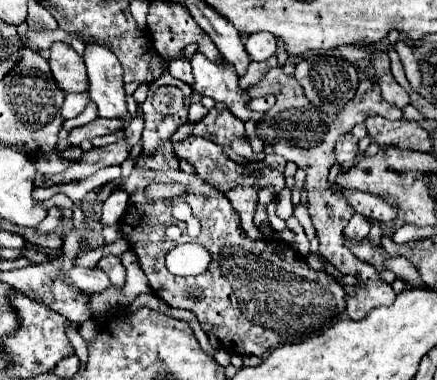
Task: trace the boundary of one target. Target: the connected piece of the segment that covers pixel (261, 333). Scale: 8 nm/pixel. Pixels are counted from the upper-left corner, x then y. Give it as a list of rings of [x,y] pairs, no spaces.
[[[167,72],[151,84],[149,96],[141,106],[145,112],[145,130],[141,144],[145,146],[143,152],[147,156],[139,158],[135,168],[159,168],[159,172],[163,172],[163,180],[159,182],[181,182],[189,186],[189,192],[177,200],[187,202],[193,210],[193,216],[199,218],[201,234],[197,238],[191,238],[191,242],[207,246],[213,254],[213,260],[205,274],[193,278],[177,278],[165,268],[165,254],[175,246],[171,240],[165,240],[165,230],[177,222],[171,214],[175,202],[147,202],[143,198],[143,190],[151,182],[143,180],[139,172],[131,172],[131,176],[121,182],[121,188],[129,194],[129,210],[123,216],[125,228],[121,228],[121,232],[131,250],[135,250],[135,254],[139,256],[141,268],[147,274],[153,294],[167,302],[171,308],[191,310],[201,322],[201,328],[209,336],[215,336],[229,354],[263,356],[277,344],[299,342],[321,334],[325,328],[335,324],[335,316],[339,316],[347,306],[343,286],[327,272],[309,268],[287,242],[275,238],[251,240],[241,228],[239,212],[225,198],[225,194],[221,194],[211,184],[205,184],[201,178],[181,172],[175,154],[169,148],[169,138],[183,122],[187,122],[187,108],[179,112],[179,116],[161,116],[159,112],[155,112],[155,108],[151,108],[153,92],[163,84],[173,84],[183,90],[185,98],[191,98],[191,86],[169,76]]]

